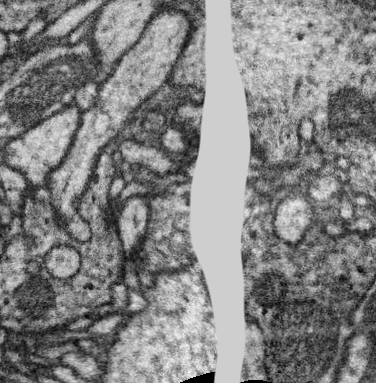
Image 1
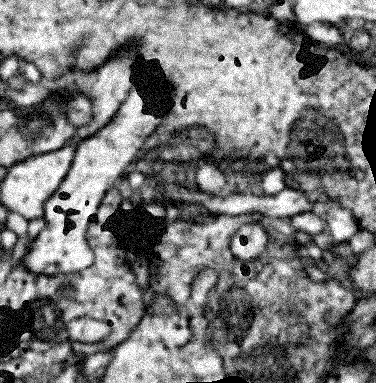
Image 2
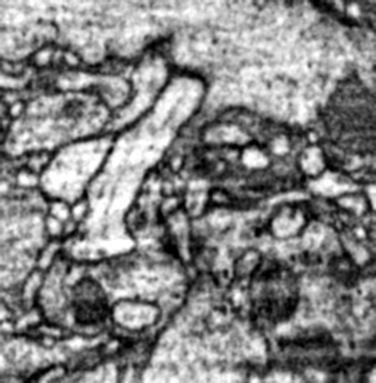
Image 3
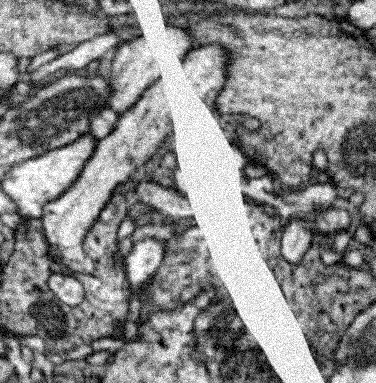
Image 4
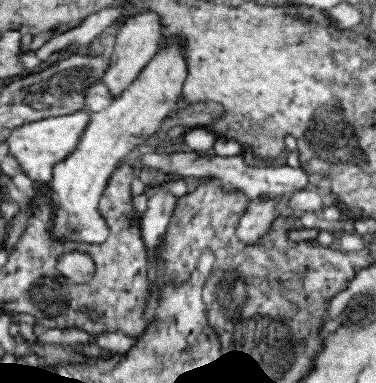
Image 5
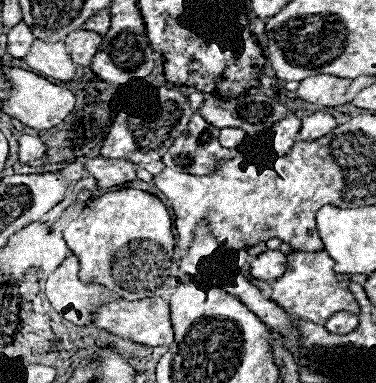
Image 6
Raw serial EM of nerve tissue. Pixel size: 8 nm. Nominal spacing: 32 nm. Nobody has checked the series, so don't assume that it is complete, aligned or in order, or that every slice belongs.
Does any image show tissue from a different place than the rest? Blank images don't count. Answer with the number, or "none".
6

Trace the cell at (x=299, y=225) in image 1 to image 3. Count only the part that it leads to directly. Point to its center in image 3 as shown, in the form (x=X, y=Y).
(x=291, y=221)

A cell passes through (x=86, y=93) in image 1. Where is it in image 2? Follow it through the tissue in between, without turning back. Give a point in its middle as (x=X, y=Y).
(x=81, y=113)

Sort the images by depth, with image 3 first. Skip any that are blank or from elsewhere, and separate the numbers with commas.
3, 2, 5, 4, 1

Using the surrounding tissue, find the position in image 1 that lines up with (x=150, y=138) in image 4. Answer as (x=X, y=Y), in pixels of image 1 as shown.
(x=130, y=107)

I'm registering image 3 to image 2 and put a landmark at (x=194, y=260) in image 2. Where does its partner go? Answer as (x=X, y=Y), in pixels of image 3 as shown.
(x=237, y=241)

